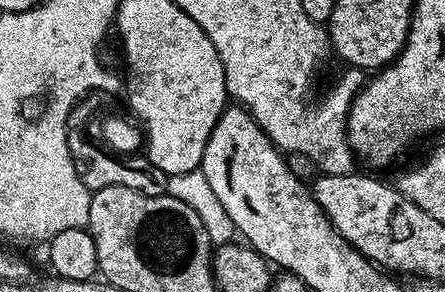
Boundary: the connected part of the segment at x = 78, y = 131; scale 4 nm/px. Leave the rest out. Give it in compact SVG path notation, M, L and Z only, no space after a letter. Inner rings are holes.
M74 123L69 130L69 149L71 150L71 162L75 166L75 174L83 182L84 188L90 193L103 190L103 186L127 186L131 190L139 190L148 196L166 195L166 179L163 170L137 154L122 154L115 150L99 134L96 123L77 124Z

